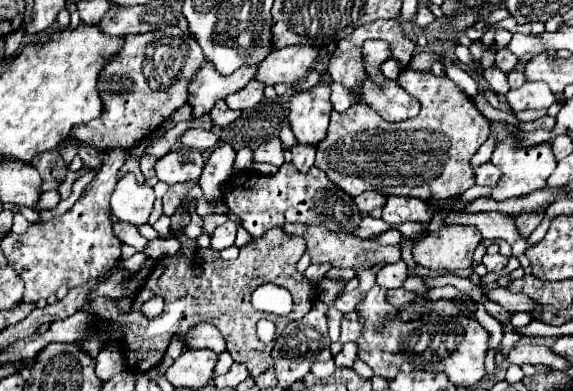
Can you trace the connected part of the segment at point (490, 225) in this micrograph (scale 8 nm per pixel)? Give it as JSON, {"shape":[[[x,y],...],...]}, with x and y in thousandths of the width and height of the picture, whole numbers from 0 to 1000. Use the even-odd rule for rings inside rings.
{"shape":[[[791,529],[780,540],[773,575],[825,575],[839,591],[843,611],[878,611],[892,627],[895,652],[909,668],[909,683],[923,683],[923,662],[916,657],[920,616],[902,596],[895,555],[878,545],[815,545]]]}

